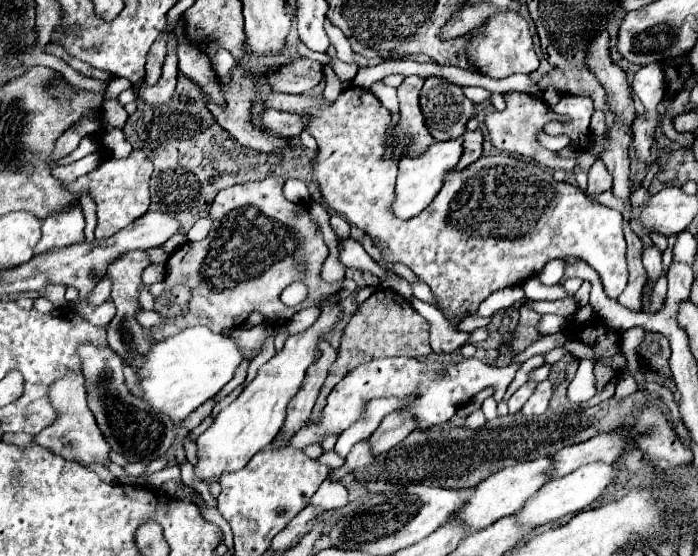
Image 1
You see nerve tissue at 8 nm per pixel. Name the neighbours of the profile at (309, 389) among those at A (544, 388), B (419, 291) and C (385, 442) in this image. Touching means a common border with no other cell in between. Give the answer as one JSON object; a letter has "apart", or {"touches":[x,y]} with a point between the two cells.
{"A":"apart","B":"apart","C":"apart"}

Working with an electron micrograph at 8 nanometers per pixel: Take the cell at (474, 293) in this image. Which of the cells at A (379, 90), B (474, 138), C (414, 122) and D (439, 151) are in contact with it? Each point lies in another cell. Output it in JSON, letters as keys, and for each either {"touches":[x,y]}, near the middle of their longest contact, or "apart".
{"A":{"touches":[380,101]},"B":{"touches":[468,165]},"C":{"touches":[385,148]},"D":{"touches":[425,206]}}

